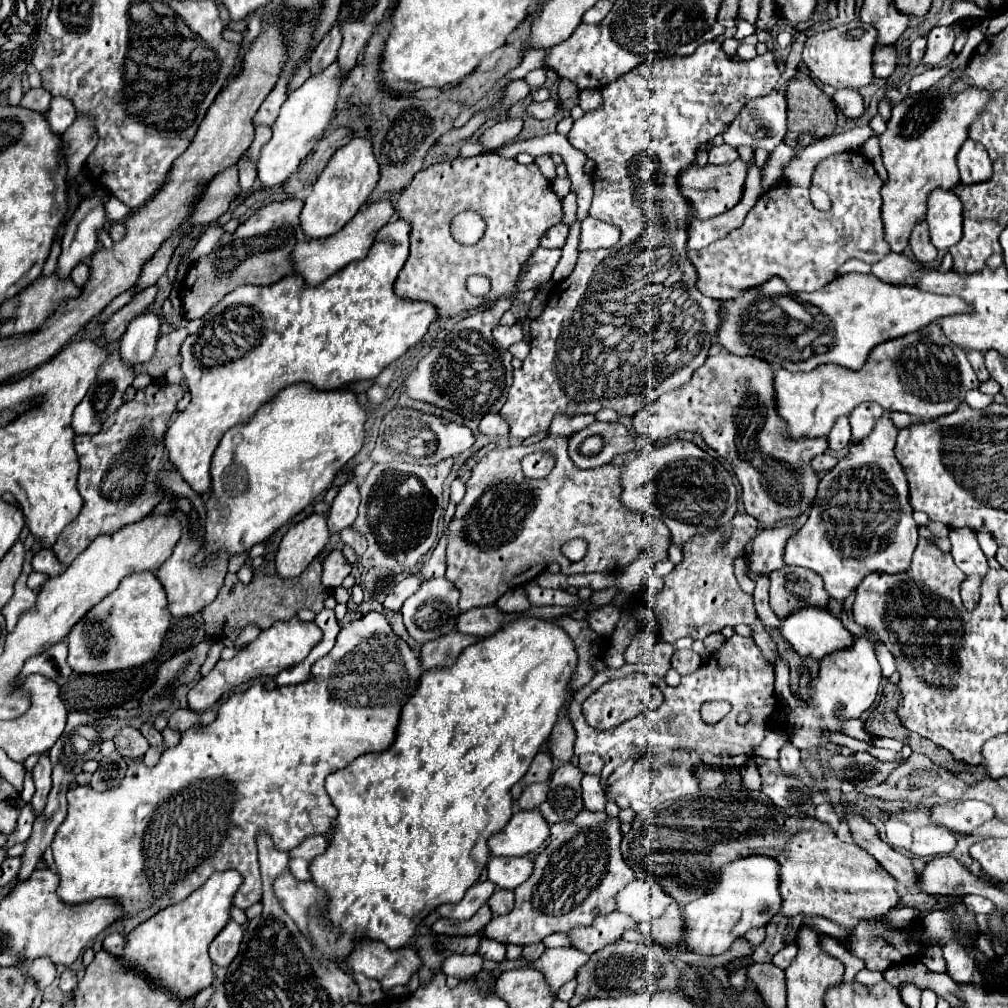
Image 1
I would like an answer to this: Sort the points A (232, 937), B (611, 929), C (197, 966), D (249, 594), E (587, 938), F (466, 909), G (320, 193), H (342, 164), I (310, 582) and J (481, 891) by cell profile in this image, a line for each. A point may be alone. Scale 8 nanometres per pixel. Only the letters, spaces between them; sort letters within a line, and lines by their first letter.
A
B E
C
D I
F J
G H

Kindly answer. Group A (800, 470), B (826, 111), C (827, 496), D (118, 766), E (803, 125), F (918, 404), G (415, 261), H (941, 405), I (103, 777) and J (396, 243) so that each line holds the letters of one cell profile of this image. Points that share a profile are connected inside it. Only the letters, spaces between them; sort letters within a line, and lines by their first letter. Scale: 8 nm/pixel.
A
B E
C
D I
F H
G
J

